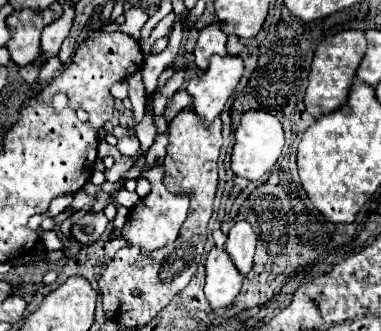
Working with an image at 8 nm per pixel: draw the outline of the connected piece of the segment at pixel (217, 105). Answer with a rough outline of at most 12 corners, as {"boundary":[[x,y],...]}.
{"boundary":[[211,56],[187,82],[193,112],[205,128],[239,84],[239,56]]}

